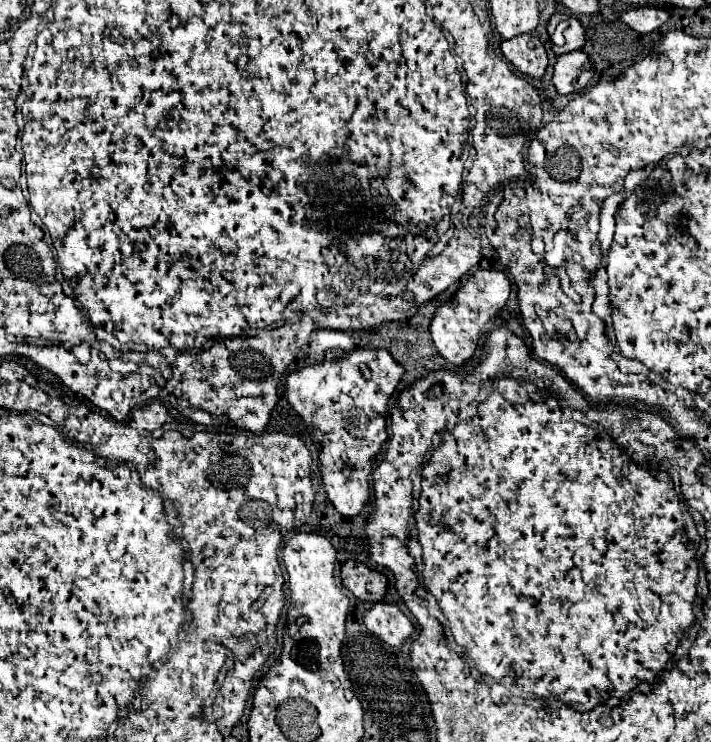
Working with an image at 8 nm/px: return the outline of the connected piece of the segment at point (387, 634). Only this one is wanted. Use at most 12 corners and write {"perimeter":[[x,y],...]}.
{"perimeter":[[387,602],[373,604],[363,622],[391,646],[415,632],[413,622]]}

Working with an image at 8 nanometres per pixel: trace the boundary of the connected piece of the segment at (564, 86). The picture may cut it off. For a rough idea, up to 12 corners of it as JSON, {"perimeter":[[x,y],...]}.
{"perimeter":[[583,50],[559,56],[557,92],[585,90],[595,76]]}

